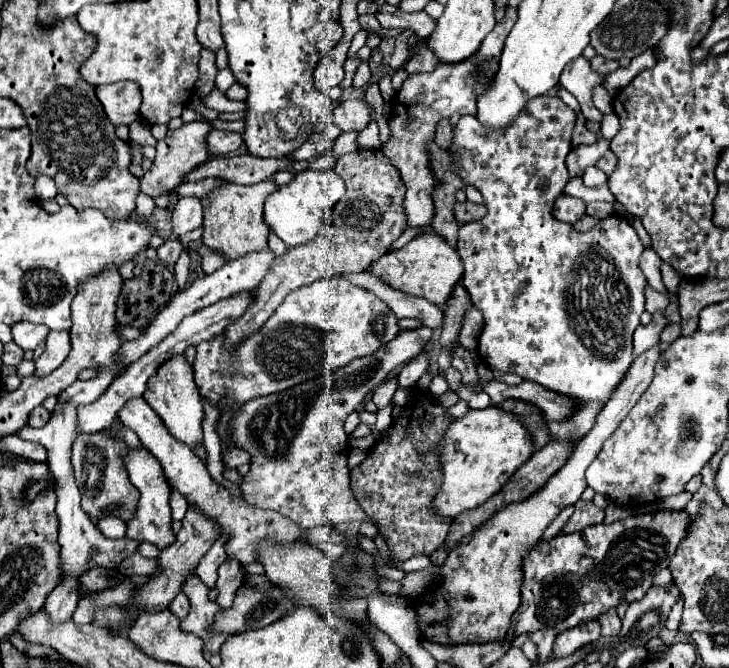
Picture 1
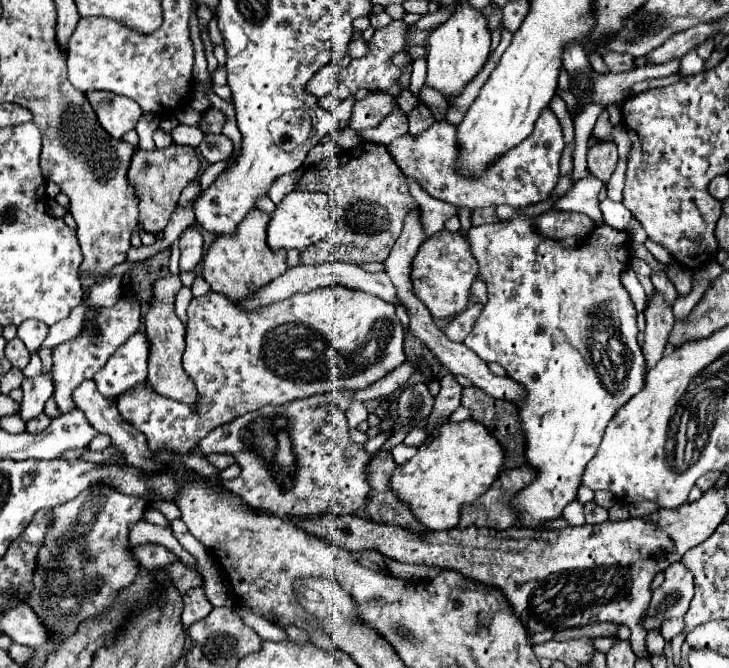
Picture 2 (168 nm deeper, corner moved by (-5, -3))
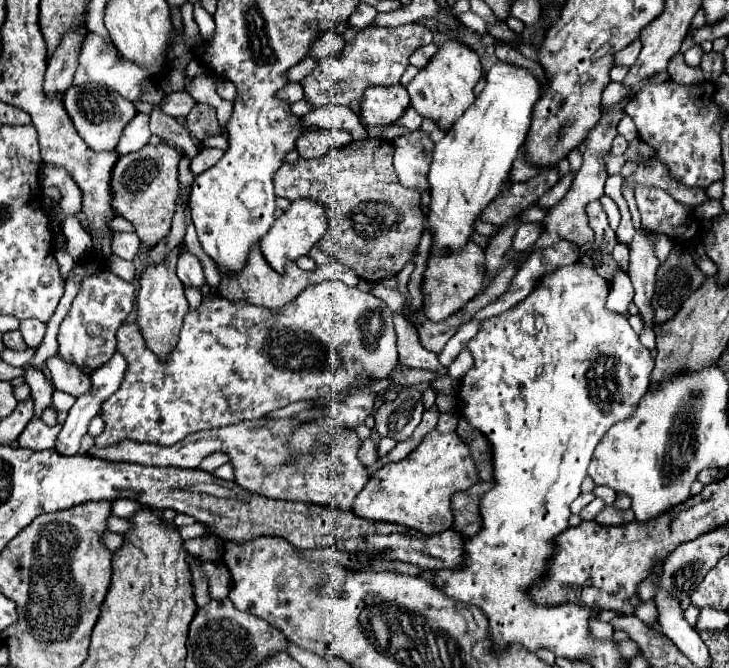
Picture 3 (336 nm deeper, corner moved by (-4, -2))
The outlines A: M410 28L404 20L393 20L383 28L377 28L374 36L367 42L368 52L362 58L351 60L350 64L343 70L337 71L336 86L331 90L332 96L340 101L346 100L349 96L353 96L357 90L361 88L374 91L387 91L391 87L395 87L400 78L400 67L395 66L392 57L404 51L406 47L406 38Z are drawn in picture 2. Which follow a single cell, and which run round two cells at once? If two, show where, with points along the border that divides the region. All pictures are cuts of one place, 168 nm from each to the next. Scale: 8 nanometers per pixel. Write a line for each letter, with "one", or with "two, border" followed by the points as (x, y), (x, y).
A: one

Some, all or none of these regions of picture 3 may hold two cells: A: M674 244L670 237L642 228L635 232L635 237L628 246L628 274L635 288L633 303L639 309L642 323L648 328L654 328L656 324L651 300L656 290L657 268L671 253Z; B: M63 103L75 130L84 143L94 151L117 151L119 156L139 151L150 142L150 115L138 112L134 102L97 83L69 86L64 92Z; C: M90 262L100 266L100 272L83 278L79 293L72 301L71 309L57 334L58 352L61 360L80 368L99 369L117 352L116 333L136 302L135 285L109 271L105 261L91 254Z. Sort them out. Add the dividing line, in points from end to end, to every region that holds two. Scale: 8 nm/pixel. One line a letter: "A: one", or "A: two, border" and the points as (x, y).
A: two, border (653, 233), (651, 237), (653, 254), (660, 263)
B: two, border (137, 111), (122, 129), (114, 149)
C: one

